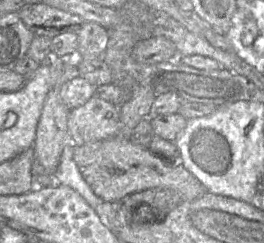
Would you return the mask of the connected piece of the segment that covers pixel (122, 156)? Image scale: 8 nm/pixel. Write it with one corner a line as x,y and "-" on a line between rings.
114,137
74,146
73,159
94,193
109,203
120,203
134,193
153,188
175,190
179,193
182,201
193,201
208,193
201,182
179,161
164,161
151,153
148,148
133,144
127,137

